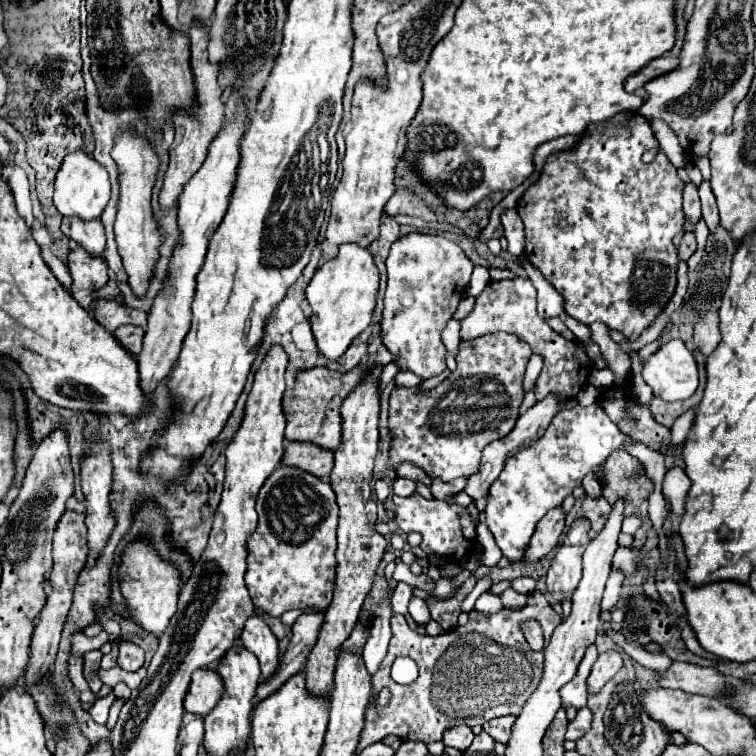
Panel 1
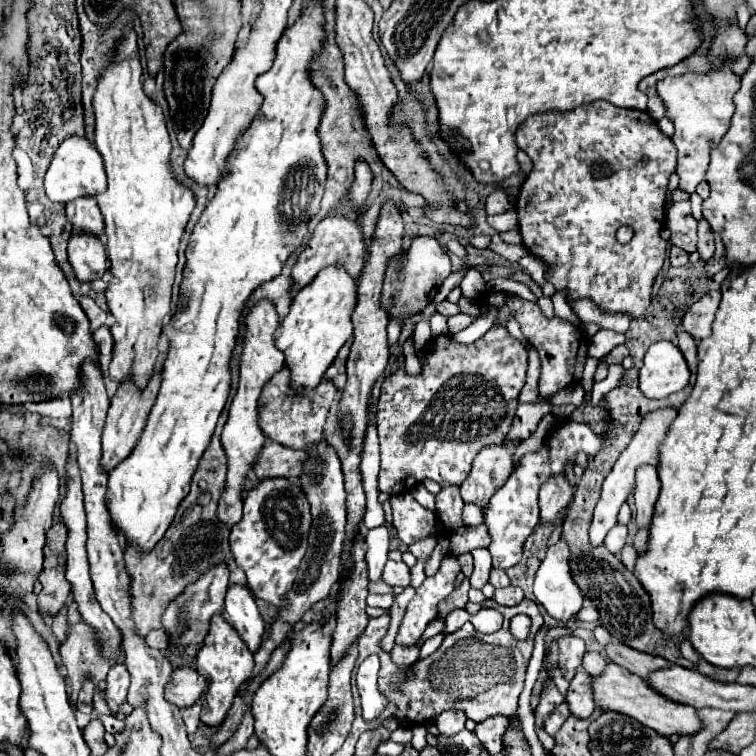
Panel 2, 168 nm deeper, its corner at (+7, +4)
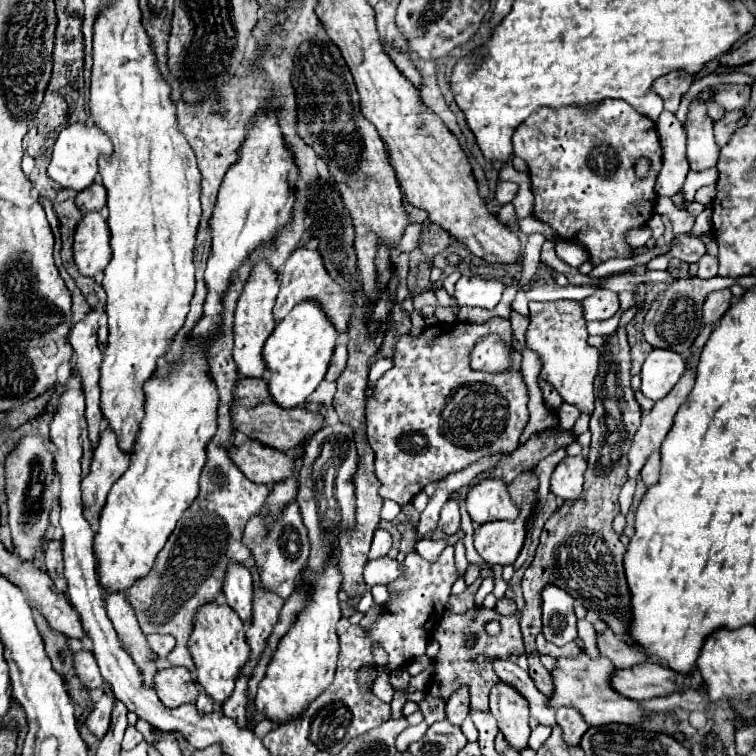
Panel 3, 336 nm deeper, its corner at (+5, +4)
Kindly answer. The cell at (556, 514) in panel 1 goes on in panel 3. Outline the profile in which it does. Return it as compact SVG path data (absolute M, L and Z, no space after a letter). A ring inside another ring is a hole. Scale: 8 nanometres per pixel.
M582 454L566 456L552 474L550 492L560 500L576 500L576 496L582 494L584 470L586 470L586 458Z

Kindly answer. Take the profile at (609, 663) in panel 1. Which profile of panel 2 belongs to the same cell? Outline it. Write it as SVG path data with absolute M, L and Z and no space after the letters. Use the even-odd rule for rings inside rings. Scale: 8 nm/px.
M580 666L574 680L570 682L570 690L568 690L568 704L570 704L570 712L578 718L588 718L594 710L594 694L590 694L590 674Z

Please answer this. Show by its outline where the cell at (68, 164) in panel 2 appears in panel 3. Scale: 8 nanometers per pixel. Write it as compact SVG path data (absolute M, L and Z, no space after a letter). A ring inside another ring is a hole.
M84 122L70 124L56 138L56 144L52 150L52 160L48 166L48 174L60 186L80 192L94 182L94 178L98 174L98 156L110 154L110 152L112 152L112 140L104 134L104 130L100 130L94 124L84 124Z

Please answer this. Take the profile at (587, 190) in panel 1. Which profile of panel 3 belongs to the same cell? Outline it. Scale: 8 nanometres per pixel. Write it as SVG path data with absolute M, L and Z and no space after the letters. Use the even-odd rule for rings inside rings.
M604 100L594 110L586 112L578 106L566 106L558 110L538 108L524 120L514 136L514 156L528 164L528 174L534 192L534 216L554 228L558 238L582 244L594 266L600 262L620 256L630 258L632 248L626 244L626 232L630 228L640 228L654 212L656 202L656 176L662 168L662 148L654 124L644 114L636 112L624 100ZM646 158L650 170L646 178L636 176L636 160Z

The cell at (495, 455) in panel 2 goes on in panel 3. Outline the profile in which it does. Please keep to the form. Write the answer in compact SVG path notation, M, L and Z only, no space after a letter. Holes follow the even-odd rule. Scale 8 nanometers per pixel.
M484 480L474 486L466 498L470 520L480 526L494 520L516 520L518 508L512 504L508 486L502 480Z

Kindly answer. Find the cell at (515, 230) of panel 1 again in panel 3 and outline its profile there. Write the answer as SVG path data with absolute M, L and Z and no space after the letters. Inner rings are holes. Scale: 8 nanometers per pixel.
M498 182L498 186L496 186L498 202L508 204L508 202L512 202L516 198L516 194L518 194L518 184L514 184L514 182Z

